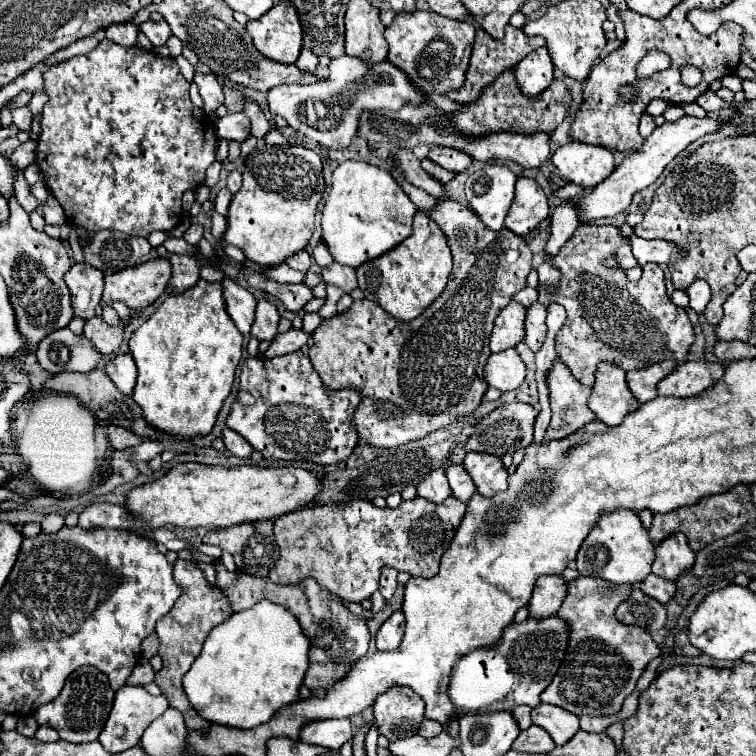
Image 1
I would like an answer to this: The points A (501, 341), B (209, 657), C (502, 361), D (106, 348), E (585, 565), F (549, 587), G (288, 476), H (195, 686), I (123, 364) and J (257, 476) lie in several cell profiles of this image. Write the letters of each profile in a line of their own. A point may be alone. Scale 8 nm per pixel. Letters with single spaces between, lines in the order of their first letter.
A
B H
C
D
E
F
G J
I

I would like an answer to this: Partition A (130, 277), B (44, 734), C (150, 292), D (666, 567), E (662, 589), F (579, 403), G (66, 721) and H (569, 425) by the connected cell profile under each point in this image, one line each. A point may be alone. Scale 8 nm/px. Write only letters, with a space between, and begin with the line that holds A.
A C
B
D
E
F H
G

